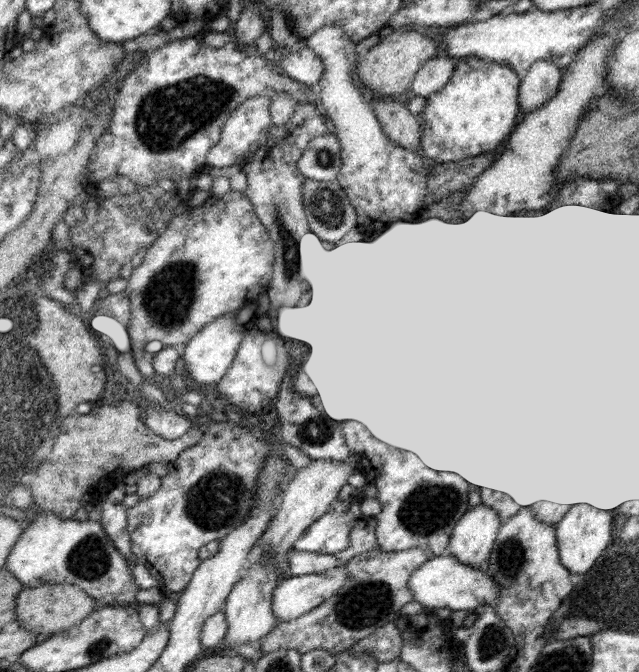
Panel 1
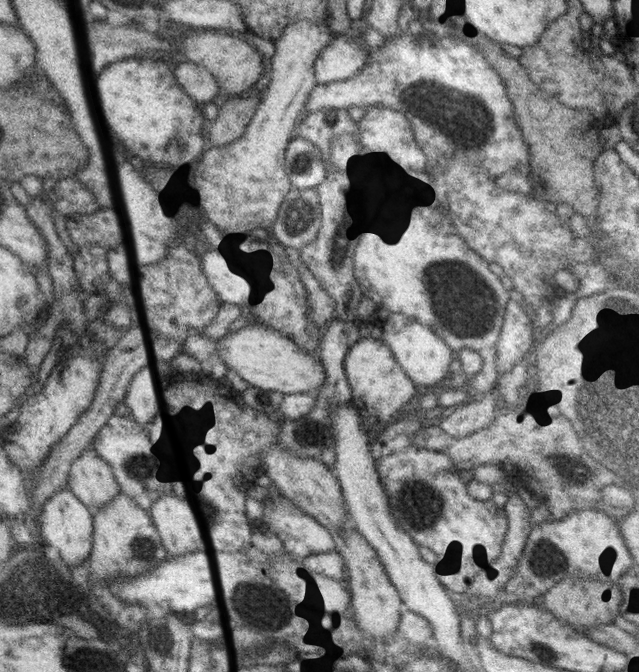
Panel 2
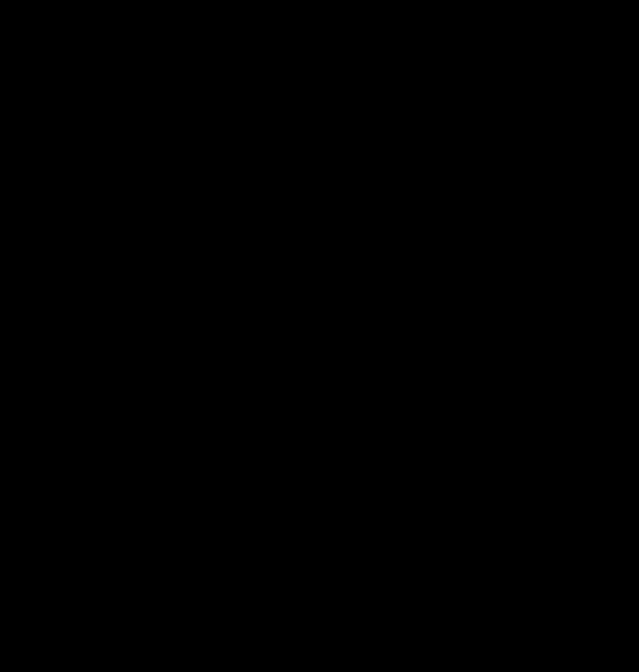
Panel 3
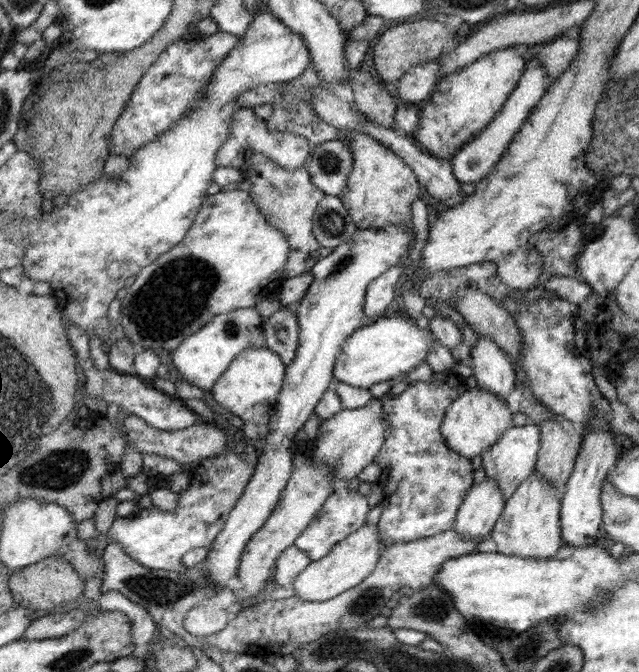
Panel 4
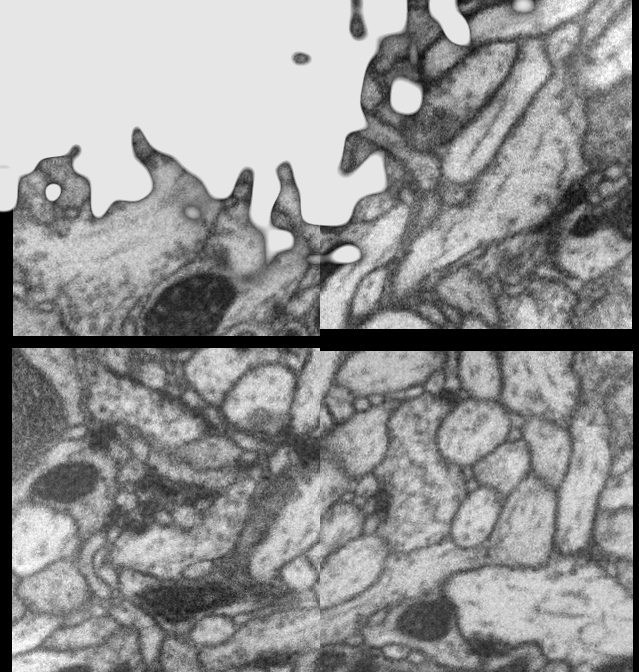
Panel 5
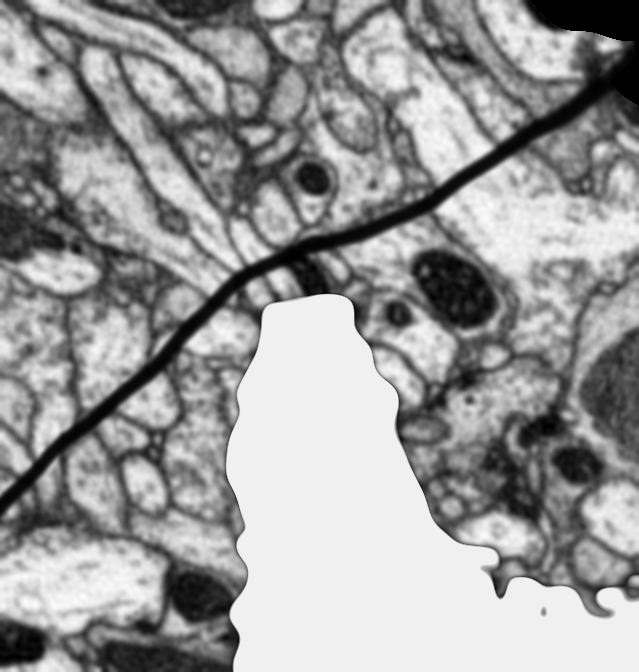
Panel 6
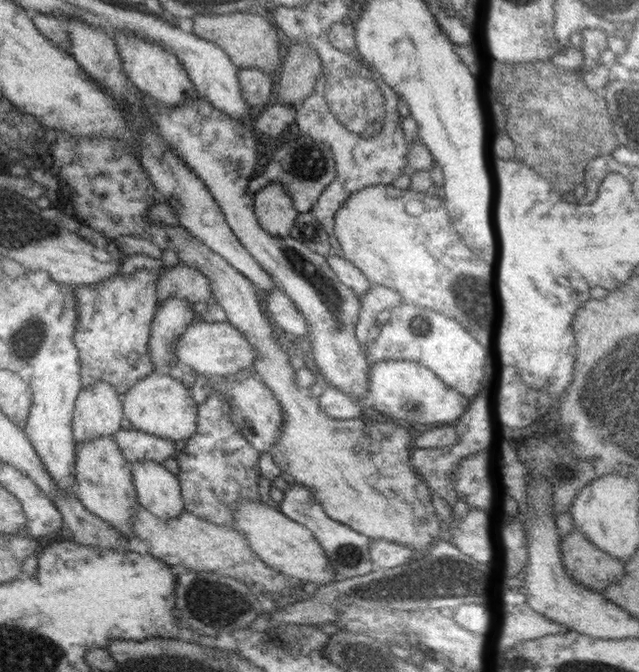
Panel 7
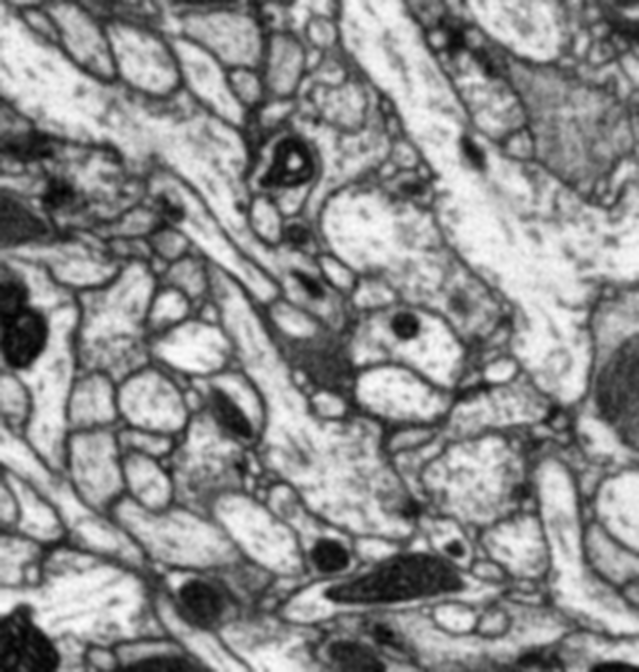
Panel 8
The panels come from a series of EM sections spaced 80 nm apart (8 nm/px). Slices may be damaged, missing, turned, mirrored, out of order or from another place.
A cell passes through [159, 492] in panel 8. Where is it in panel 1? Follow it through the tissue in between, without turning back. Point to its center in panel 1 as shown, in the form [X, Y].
[471, 540]

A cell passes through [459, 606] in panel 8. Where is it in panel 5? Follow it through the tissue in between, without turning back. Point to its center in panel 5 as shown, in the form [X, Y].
[209, 631]

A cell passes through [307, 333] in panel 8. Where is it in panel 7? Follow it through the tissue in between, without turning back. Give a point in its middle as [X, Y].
[283, 311]

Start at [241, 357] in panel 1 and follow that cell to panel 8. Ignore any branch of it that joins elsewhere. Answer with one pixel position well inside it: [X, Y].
[393, 392]

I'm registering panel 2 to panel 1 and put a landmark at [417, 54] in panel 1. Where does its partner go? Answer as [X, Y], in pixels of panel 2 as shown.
[207, 57]

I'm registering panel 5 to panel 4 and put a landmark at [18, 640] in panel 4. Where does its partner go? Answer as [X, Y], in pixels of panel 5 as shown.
[30, 651]

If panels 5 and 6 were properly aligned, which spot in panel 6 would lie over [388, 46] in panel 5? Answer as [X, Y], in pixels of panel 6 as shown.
[252, 67]

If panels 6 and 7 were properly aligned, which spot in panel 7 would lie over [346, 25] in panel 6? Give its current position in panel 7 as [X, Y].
[358, 15]

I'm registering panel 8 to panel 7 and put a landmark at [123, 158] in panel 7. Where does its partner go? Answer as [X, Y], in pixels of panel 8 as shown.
[116, 158]

